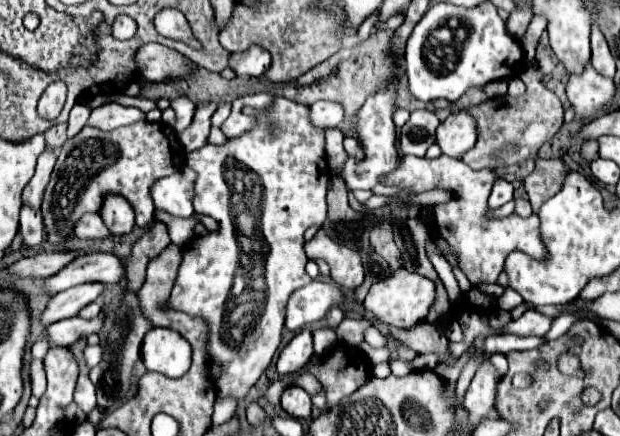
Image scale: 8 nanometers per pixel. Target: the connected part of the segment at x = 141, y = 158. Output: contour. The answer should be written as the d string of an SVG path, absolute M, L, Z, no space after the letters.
M137 122L131 126L117 128L113 132L103 132L99 128L85 126L81 134L69 138L57 158L51 182L45 190L41 214L45 222L47 242L51 240L69 240L77 220L93 212L97 214L103 206L107 194L119 194L129 200L135 210L135 223L145 228L155 218L155 206L149 198L149 186L163 176L169 176L177 170L177 162L183 164L185 150L171 126L165 122Z

